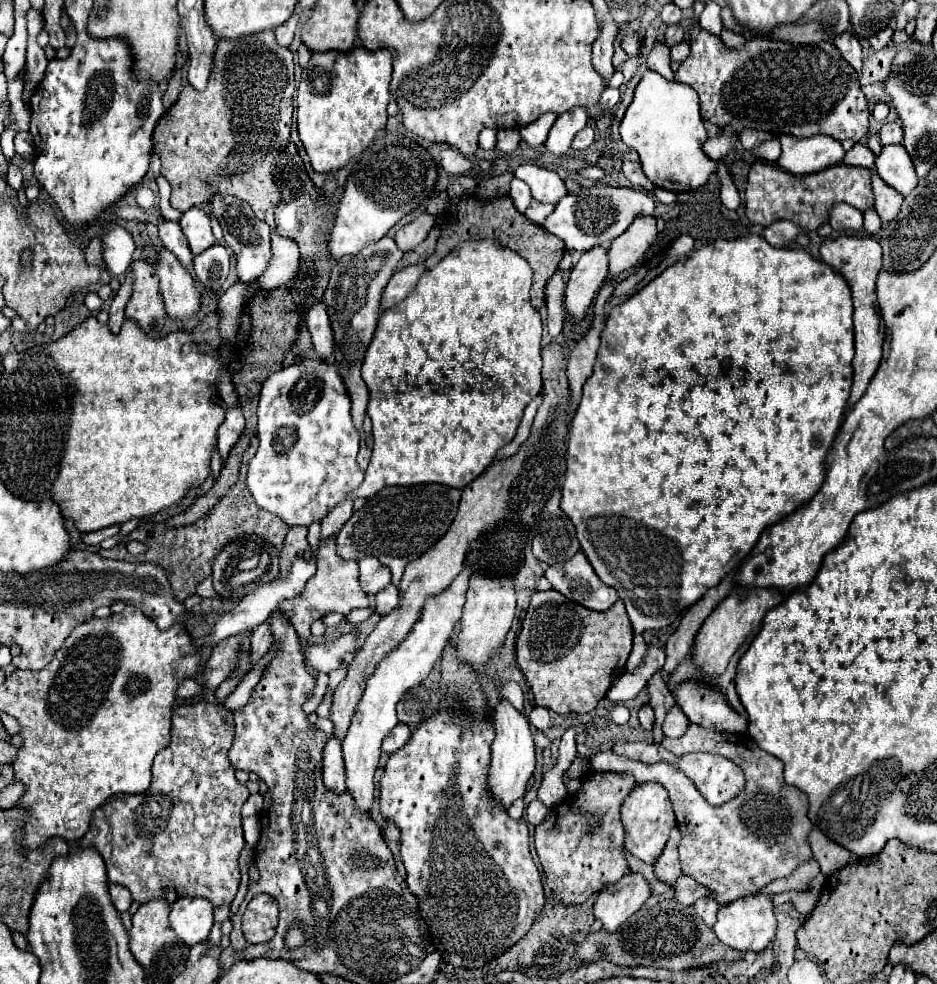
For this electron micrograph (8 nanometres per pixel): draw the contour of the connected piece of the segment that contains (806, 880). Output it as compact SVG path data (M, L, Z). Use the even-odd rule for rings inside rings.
M817 861L799 865L793 875L789 875L789 877L785 877L785 879L773 881L771 885L763 887L761 891L757 891L757 895L775 895L775 893L785 893L785 891L797 891L797 893L809 891L811 881L813 881L819 873L821 873L821 871L819 871Z

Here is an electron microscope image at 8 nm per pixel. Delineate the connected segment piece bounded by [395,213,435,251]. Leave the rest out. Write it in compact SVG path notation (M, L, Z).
M423 213L419 215L417 219L413 219L411 223L403 225L397 233L395 233L395 243L401 251L409 251L409 249L415 249L425 237L427 233L433 229L435 225L435 217L429 215L429 213Z

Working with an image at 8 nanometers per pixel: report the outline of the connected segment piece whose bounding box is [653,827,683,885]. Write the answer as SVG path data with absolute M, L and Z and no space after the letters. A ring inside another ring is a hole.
M675 827L671 831L671 837L661 853L661 857L655 861L653 869L655 869L655 879L667 885L675 885L677 879L683 875L681 873L681 863L679 863L679 853L677 853L677 845L679 845L679 829Z

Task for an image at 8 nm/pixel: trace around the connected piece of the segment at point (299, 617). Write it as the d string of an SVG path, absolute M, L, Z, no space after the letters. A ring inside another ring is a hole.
M329 541L329 545L323 545L321 553L317 555L317 573L313 575L313 581L309 581L309 585L305 587L305 593L301 593L301 597L297 597L297 601L289 601L289 605L285 605L283 611L291 615L291 623L297 631L297 635L309 637L311 623L315 619L323 617L325 613L337 611L337 613L349 615L353 609L363 609L363 607L369 607L369 597L359 583L357 563L341 559L335 551L335 541Z

